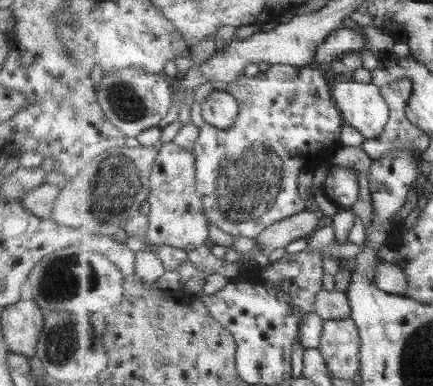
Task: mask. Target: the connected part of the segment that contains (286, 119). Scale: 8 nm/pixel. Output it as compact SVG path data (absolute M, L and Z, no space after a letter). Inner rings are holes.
M274 64L254 77L241 75L236 81L225 84L208 81L195 88L191 122L200 128L200 137L193 146L198 162L198 194L211 224L234 239L246 237L253 241L265 228L312 208L310 200L303 198L299 191L302 170L315 172L319 165L331 162L334 154L344 147L342 128L345 120L336 101L331 100L330 84L314 65ZM215 90L227 91L239 101L240 113L231 128L221 130L203 116L203 103Z

